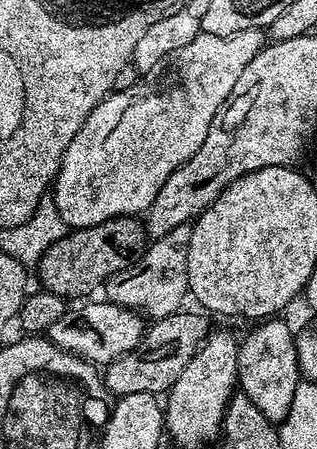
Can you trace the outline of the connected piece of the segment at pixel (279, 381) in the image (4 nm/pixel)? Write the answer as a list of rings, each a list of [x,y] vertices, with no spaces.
[[[270,317],[255,326],[258,328],[246,340],[241,340],[238,349],[237,386],[271,425],[281,424],[286,418],[300,382],[296,335],[293,330],[290,332],[288,324],[280,320],[278,317]]]

